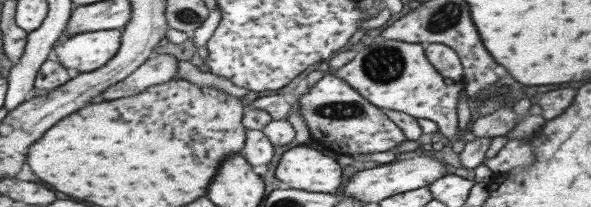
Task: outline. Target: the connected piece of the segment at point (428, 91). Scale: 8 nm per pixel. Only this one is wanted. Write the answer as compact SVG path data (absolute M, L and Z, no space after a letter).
M376 39L364 46L352 61L340 69L331 70L330 65L324 61L316 70L322 71L324 75L336 74L350 82L354 89L378 107L408 113L416 119L434 121L443 139L448 139L456 131L456 105L463 83L460 81L446 85L442 77L436 75L434 66L425 57L424 46L419 43Z

